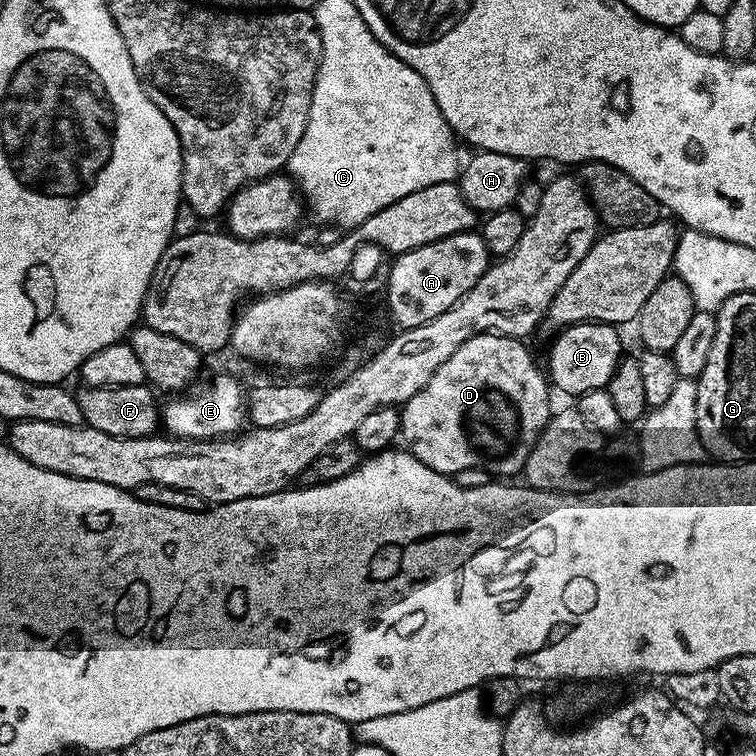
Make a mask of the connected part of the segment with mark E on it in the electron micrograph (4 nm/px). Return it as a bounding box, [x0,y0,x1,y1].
[162,376,246,440]

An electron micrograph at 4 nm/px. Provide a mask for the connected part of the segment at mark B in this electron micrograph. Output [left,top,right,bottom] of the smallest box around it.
[546,322,622,398]

